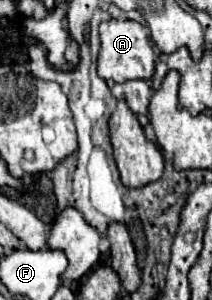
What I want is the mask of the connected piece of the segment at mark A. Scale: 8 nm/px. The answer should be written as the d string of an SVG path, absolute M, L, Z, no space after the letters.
M110 19L100 25L100 53L98 53L98 75L108 83L124 83L130 79L150 79L154 75L154 51L148 43L148 31L138 21L130 19Z

